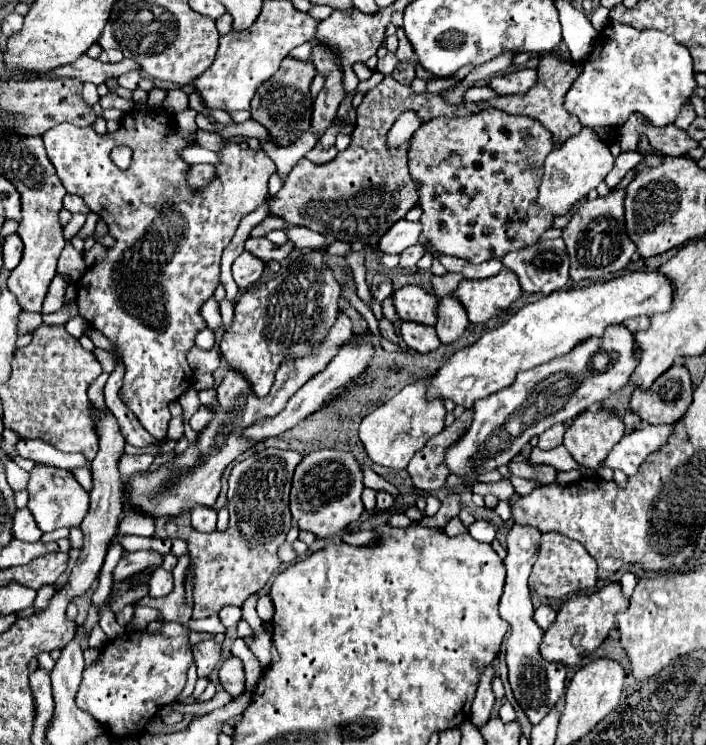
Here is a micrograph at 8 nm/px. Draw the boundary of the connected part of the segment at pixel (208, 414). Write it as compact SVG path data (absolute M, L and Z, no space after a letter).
M200 405L198 407L198 411L190 417L190 421L188 421L188 425L194 429L194 431L202 431L204 427L208 427L208 423L214 419L214 411L212 409L208 409L208 407L204 407L204 405Z

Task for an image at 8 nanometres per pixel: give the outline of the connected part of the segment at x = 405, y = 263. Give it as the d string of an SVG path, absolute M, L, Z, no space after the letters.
M416 243L414 247L408 247L402 255L400 255L400 267L416 267L416 263L420 261L420 257L424 255L424 247L420 243Z

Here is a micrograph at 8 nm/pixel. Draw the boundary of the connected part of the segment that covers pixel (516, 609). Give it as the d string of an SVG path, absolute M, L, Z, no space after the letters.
M512 525L508 535L506 535L506 559L504 559L504 567L506 567L506 587L504 587L504 595L500 599L500 615L510 623L512 633L510 639L506 643L506 663L508 663L508 679L514 691L514 697L518 701L518 705L524 709L524 713L528 715L530 723L538 723L542 721L542 717L558 703L558 697L564 691L566 685L566 667L562 663L550 663L540 655L540 641L544 631L540 627L534 625L534 607L530 601L530 591L528 591L528 577L530 577L530 569L536 561L536 553L538 553L538 545L540 545L540 529L536 527L528 527L528 525Z

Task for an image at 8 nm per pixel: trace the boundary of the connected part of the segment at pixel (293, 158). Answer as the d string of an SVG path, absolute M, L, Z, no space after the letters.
M306 131L306 133L302 133L302 137L300 137L296 143L292 143L292 145L288 145L288 147L274 147L272 139L260 141L260 145L262 145L262 149L272 157L272 161L276 161L278 175L286 177L286 175L292 171L292 167L296 165L296 161L302 159L310 149L314 149L314 145L316 145L318 141L320 141L318 135L314 135L312 131Z

